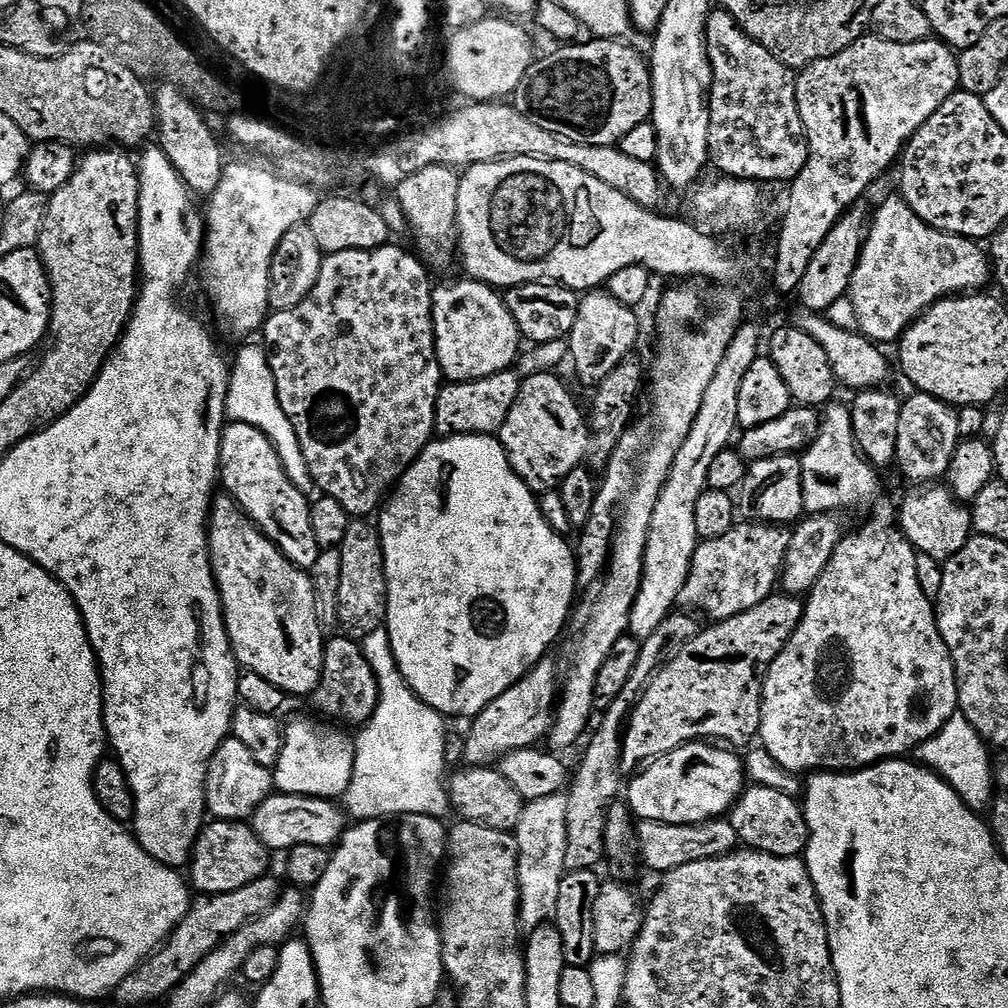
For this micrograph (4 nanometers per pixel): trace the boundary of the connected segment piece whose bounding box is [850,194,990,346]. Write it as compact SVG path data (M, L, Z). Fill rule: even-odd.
M889 195L875 211L871 213L864 248L860 251L860 261L854 270L850 299L856 311L859 331L869 340L888 346L891 340L892 343L899 341L905 330L940 300L946 300L949 296L979 293L983 289L980 287L990 280L990 256L985 249L984 252L980 249L983 247L977 241L943 232L922 222L922 218L918 218L918 214L914 214L914 210L910 210L910 206L899 195Z

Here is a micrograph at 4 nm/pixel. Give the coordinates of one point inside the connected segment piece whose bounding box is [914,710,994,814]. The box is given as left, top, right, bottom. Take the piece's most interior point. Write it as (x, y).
(959, 755)

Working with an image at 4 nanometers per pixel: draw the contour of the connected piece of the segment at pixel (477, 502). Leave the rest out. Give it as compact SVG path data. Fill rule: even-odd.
M495 435L446 436L433 439L400 477L394 491L387 497L379 516L378 527L384 555L384 573L388 583L386 638L394 650L398 670L402 670L402 678L406 678L416 697L425 700L441 716L475 718L482 710L486 710L486 706L490 706L490 702L494 702L494 698L506 694L510 686L514 686L535 664L549 655L548 647L559 638L568 615L570 615L569 620L573 615L572 599L576 596L576 588L578 589L576 553L573 545L567 544L564 541L565 537L555 532L546 522L546 518L542 518L537 497L532 489L524 485L522 478L514 474L504 448Z

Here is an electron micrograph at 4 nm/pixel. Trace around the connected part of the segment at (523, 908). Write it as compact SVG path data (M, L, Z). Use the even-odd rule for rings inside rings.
M564 794L527 801L514 833L520 875L520 922L528 930L549 923L556 914L558 886L562 886L566 866L567 805Z

